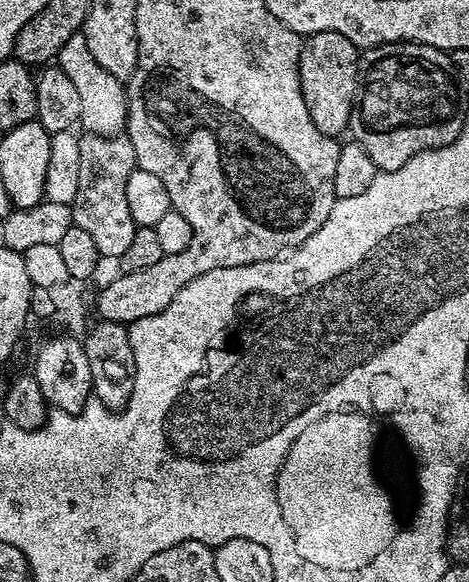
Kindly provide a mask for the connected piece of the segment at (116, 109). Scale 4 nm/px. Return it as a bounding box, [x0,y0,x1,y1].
[56,32,126,136]

